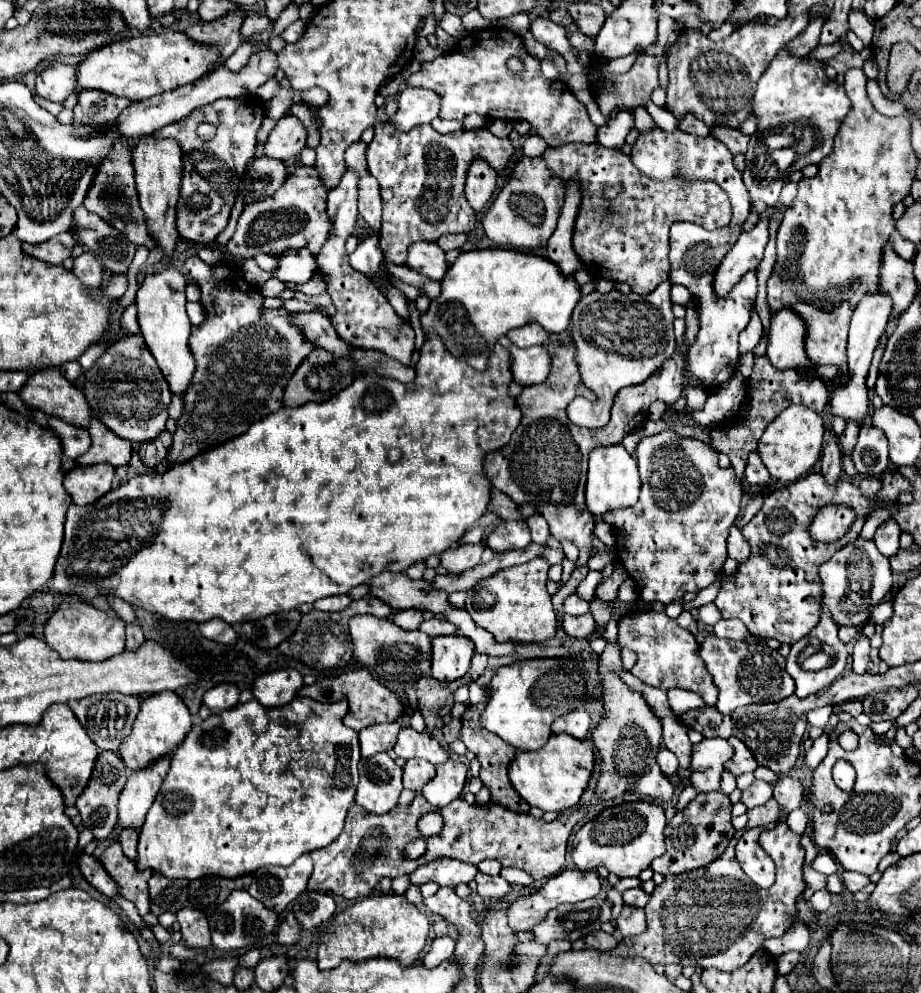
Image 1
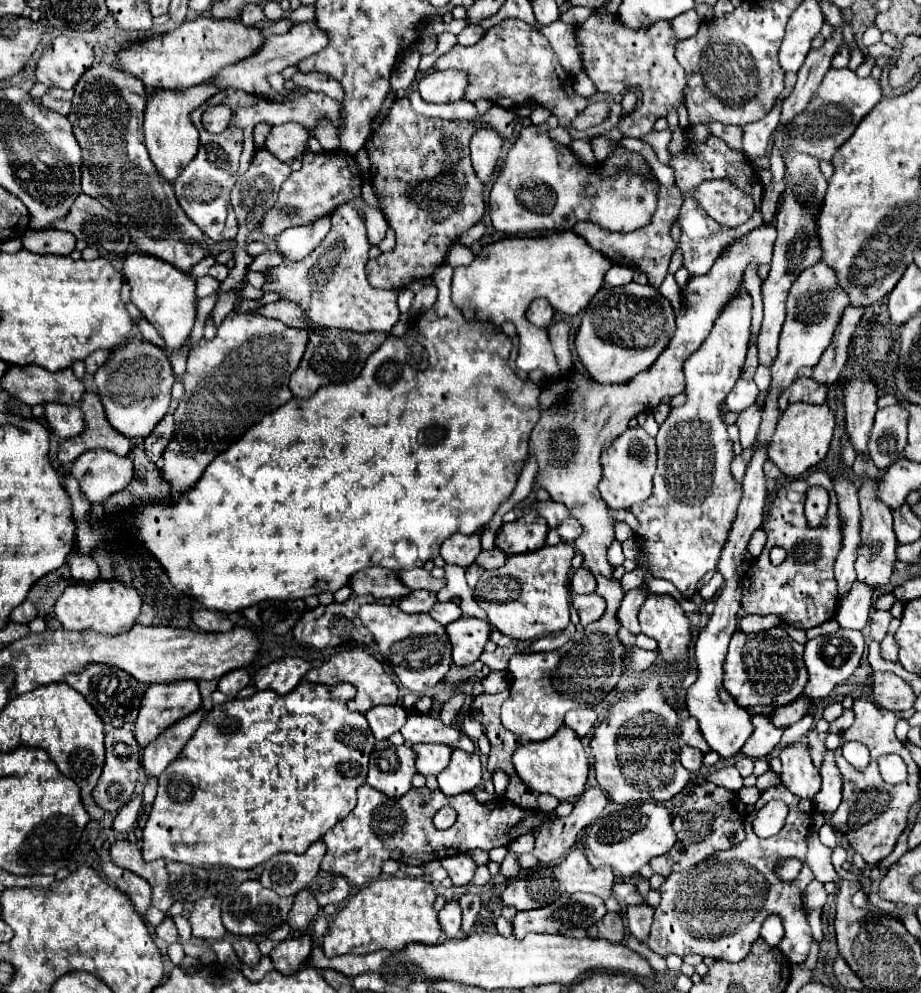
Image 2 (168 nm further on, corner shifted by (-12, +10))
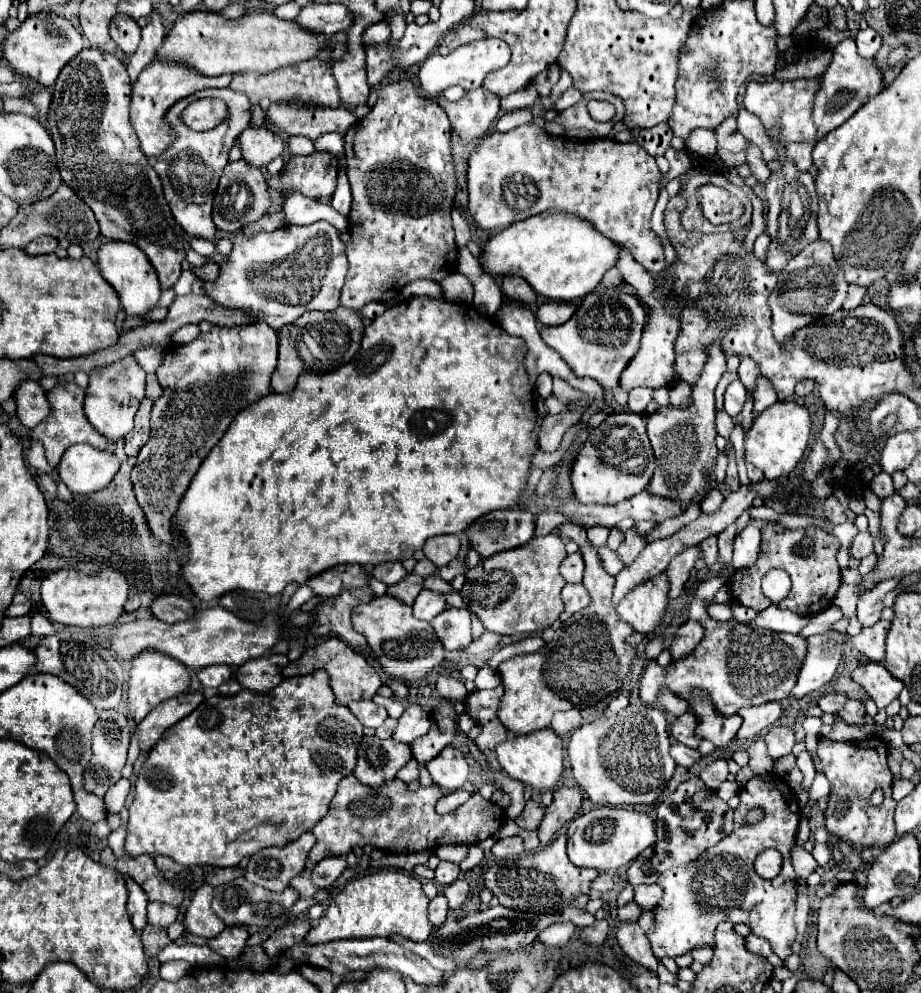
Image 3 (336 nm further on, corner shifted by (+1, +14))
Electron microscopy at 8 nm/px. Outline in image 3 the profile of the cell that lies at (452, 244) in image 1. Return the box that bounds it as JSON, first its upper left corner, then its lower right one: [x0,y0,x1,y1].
[453,209,471,247]

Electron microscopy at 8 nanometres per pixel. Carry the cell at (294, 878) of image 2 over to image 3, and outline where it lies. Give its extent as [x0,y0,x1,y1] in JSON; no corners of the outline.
[245,833,315,891]

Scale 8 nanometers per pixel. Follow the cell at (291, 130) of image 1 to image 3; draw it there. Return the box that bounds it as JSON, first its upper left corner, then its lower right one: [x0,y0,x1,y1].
[239,127,287,167]

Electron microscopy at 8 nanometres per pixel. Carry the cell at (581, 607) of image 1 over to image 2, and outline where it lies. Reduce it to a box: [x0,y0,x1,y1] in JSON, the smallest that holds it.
[572,567,596,595]

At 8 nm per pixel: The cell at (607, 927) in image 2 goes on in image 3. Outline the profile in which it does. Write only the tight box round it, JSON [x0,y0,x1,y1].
[579,919,609,945]

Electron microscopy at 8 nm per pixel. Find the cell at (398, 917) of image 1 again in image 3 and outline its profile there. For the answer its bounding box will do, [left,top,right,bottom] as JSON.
[307,869,431,945]

